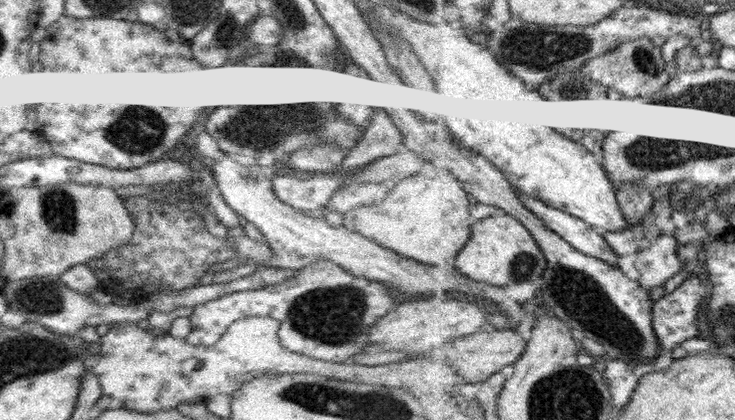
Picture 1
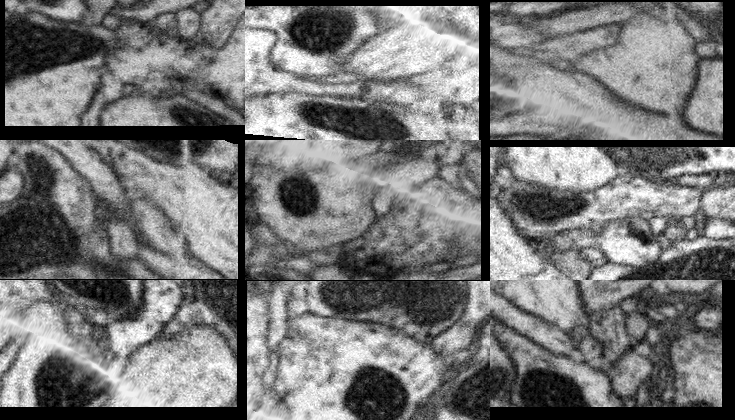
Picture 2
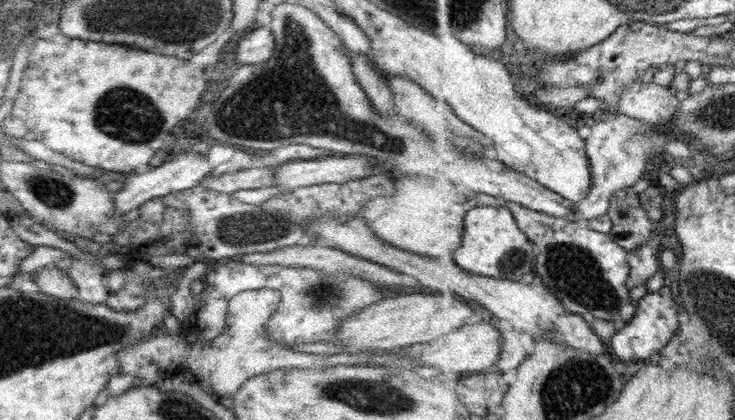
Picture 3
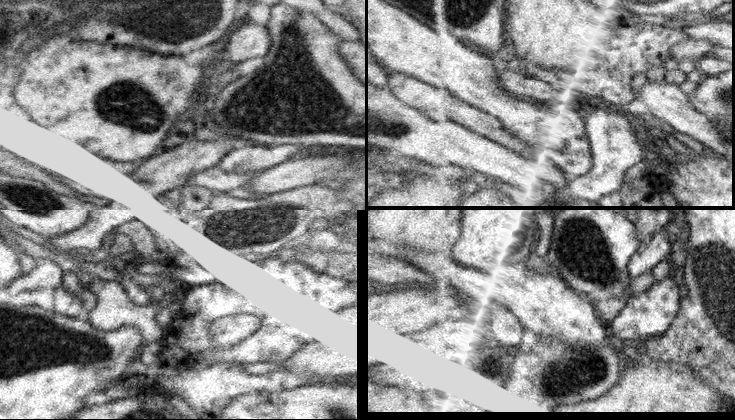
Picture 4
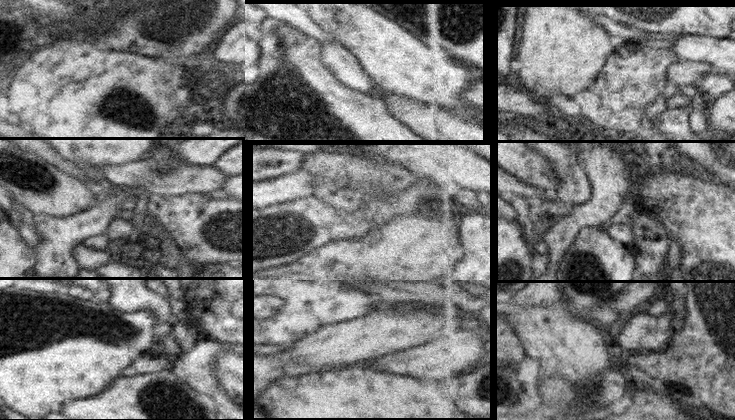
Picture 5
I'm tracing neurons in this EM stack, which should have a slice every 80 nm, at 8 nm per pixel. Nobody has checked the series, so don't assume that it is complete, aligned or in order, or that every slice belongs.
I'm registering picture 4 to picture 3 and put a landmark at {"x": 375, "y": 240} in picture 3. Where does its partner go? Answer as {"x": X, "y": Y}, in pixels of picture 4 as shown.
{"x": 378, "y": 228}

